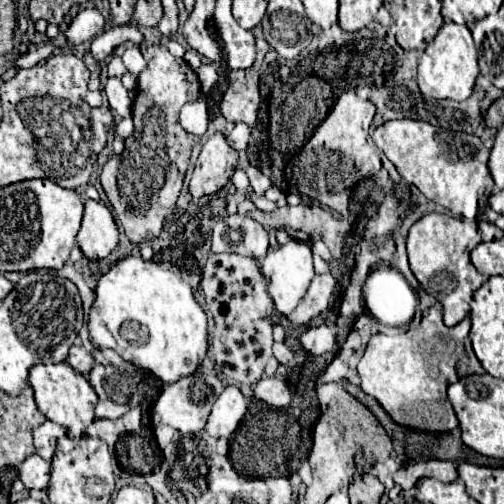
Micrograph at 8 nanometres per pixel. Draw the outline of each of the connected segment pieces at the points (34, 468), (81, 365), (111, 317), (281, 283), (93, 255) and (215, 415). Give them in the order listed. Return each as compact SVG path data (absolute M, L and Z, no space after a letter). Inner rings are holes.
M30 455L18 467L18 477L26 489L46 489L50 481L50 463L38 455Z
M72 345L66 363L68 363L72 369L76 369L78 373L88 375L90 369L94 367L94 357L92 357L92 353L86 351L82 345Z
M130 255L118 261L106 275L98 279L88 331L94 347L114 349L124 361L152 371L164 383L176 383L178 379L192 375L208 351L208 317L196 303L192 287L182 281L180 269L174 263L144 261L138 255Z
M290 239L286 245L280 245L276 249L268 249L268 255L262 259L262 275L268 279L268 293L274 299L276 311L280 315L290 315L298 301L306 295L306 289L314 277L312 267L312 251L304 241Z
M86 199L84 219L80 233L76 235L76 243L90 261L102 261L118 245L116 223L112 213L102 203Z
M228 385L220 399L216 399L212 413L206 423L206 431L212 439L232 439L236 429L240 427L246 413L244 395L236 385Z

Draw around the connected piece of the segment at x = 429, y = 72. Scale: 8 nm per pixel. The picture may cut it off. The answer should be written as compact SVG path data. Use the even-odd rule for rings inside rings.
M444 23L438 35L428 43L428 47L418 57L418 87L425 98L436 100L454 99L464 101L474 89L478 77L478 55L470 29L466 25Z

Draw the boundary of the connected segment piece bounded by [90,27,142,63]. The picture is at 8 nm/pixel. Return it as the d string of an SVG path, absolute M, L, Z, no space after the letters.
M112 27L112 29L106 29L94 37L90 53L100 63L100 61L108 59L122 43L128 43L128 41L140 45L142 33L134 27Z

